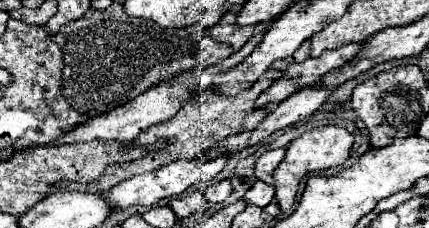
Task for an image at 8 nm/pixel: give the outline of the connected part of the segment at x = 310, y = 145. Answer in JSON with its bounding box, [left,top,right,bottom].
[274,126,354,210]

